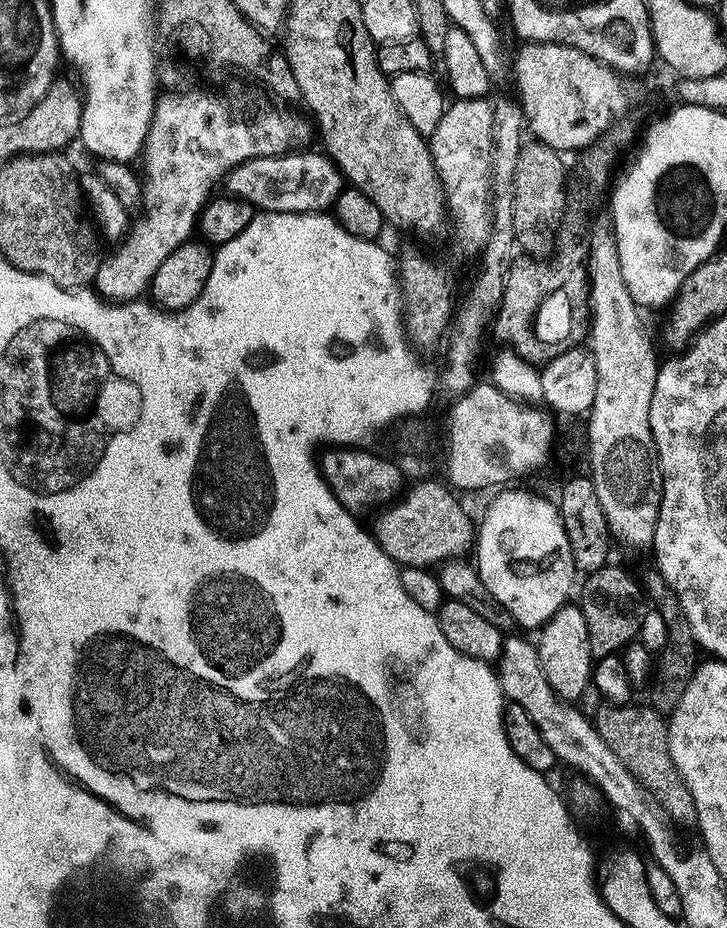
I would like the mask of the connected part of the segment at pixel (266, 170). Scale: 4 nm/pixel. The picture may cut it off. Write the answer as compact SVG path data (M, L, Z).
M308 151L289 153L287 156L271 156L244 163L228 176L226 189L231 197L251 204L263 213L294 213L317 215L331 211L346 190L346 179L325 153Z

